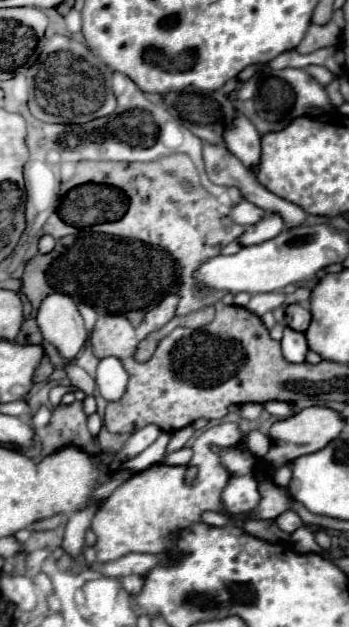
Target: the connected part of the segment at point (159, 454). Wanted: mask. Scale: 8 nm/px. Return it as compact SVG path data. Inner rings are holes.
M162 432L154 444L150 444L150 446L148 446L144 452L140 452L136 458L128 460L126 464L122 464L122 468L128 468L128 470L132 470L132 472L142 472L142 470L146 470L146 468L162 462L168 440L170 440L170 434L168 434L168 432Z

